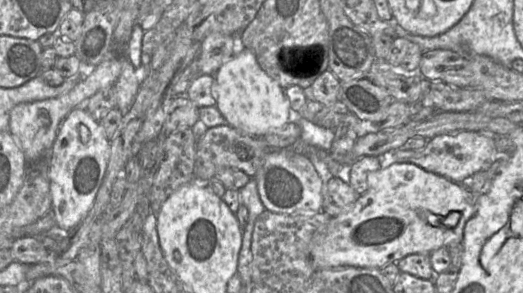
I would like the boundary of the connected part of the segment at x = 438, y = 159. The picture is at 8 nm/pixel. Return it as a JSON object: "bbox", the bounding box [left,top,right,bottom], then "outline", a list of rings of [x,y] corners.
{"bbox":[376,131,499,183],"outline":[[[461,131],[436,136],[430,139],[422,150],[406,150],[400,147],[376,157],[382,158],[384,162],[412,163],[428,172],[433,172],[456,183],[462,183],[470,180],[476,172],[486,170],[491,161],[499,156],[496,138],[491,134]]]}

